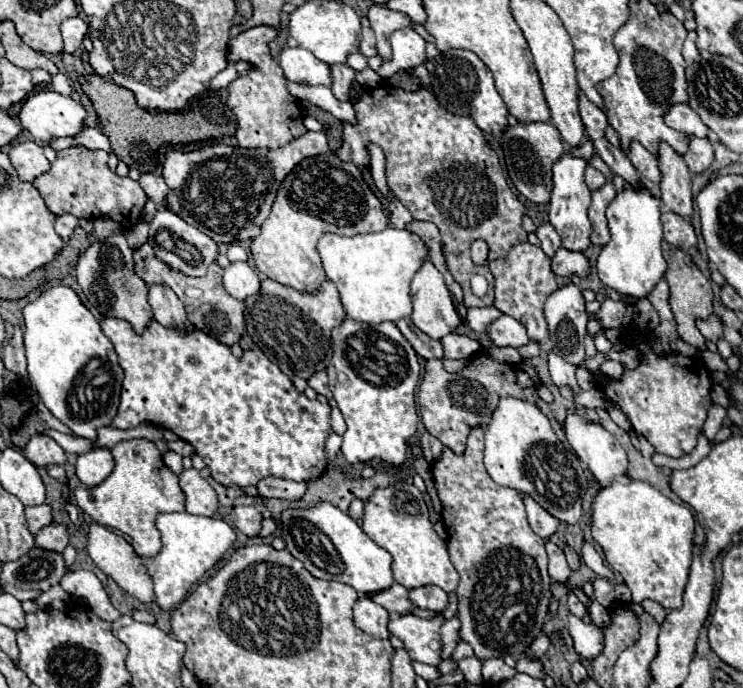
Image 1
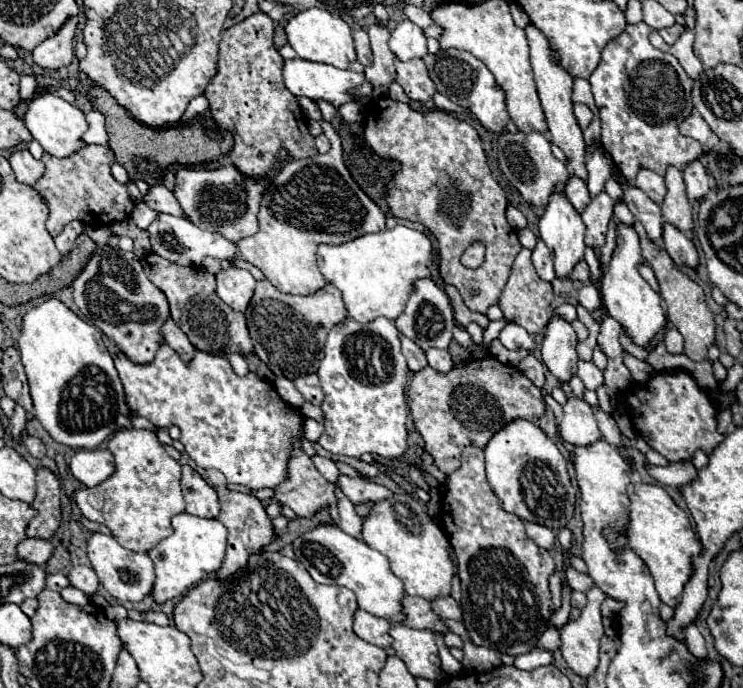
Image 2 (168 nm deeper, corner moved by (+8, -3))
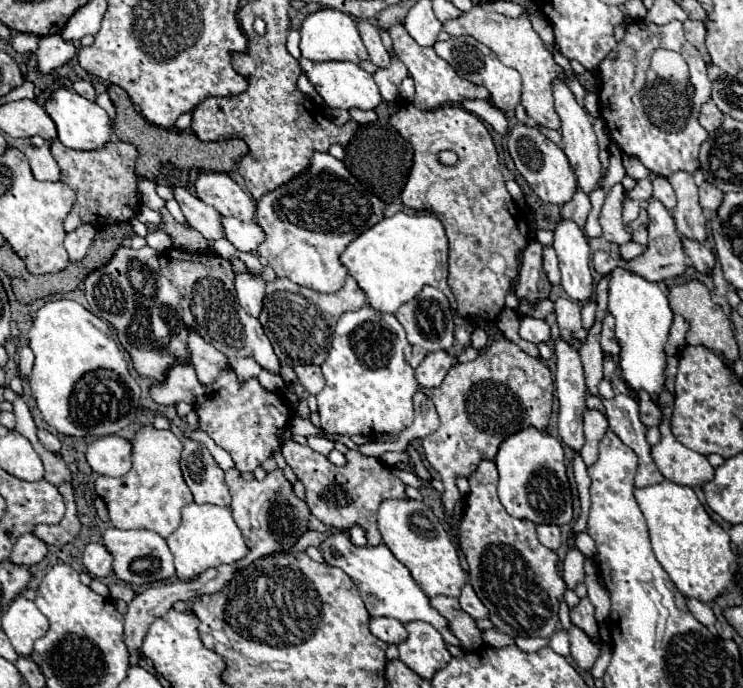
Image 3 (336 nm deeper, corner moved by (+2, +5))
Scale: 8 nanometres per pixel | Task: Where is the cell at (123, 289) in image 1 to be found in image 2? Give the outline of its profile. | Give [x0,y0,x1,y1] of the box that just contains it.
[74,246,170,364]

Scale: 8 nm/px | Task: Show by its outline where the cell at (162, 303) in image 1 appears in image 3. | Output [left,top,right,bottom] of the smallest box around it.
[188,330,228,384]

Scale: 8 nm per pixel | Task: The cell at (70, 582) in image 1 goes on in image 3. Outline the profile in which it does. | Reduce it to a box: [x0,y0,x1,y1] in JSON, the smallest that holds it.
[82,544,112,578]

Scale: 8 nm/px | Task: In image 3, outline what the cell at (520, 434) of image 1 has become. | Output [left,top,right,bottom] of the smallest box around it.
[494,426,572,524]

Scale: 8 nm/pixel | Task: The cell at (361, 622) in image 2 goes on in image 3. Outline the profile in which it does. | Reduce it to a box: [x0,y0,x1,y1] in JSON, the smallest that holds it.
[370,618,406,644]

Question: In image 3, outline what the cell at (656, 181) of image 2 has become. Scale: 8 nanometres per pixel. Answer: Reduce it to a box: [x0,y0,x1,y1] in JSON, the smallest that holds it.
[652,176,676,210]

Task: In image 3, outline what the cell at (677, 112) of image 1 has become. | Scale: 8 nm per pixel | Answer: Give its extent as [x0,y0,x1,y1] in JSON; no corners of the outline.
[700,100,722,132]

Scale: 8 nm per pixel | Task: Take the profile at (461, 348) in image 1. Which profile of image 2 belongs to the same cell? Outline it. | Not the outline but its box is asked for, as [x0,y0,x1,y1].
[426,348,454,374]

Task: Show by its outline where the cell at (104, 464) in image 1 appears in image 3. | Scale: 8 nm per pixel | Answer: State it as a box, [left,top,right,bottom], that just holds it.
[86,436,130,476]

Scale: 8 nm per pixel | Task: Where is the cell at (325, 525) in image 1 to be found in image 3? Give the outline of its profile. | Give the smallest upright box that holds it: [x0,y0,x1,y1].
[318,530,460,646]

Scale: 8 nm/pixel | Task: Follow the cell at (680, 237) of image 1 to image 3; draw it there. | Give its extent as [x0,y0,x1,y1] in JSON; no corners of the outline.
[682,236,716,274]

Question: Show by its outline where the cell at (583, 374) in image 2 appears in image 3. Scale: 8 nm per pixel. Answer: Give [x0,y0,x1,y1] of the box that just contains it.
[556,298,586,342]

